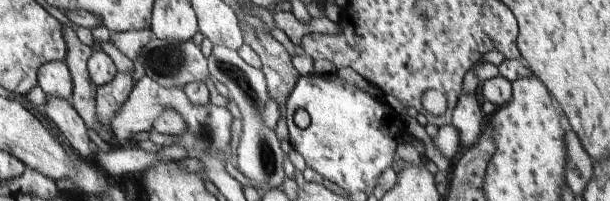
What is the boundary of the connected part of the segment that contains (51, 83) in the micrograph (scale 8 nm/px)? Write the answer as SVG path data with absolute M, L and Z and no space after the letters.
M50 61L40 68L39 87L44 95L57 96L58 98L70 99L73 93L72 77L64 61Z

